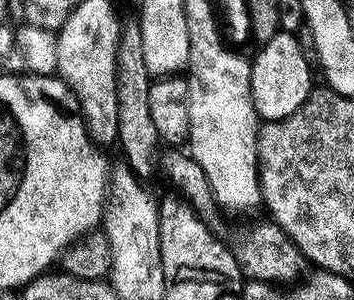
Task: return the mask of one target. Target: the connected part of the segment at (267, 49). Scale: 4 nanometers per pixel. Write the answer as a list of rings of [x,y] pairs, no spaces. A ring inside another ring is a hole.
[[[278,33],[270,43],[260,48],[257,60],[252,60],[251,89],[254,105],[262,120],[278,123],[294,115],[315,90],[314,68],[309,65],[296,34]]]

